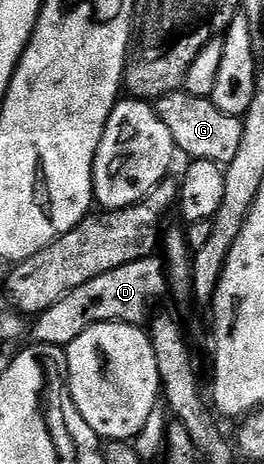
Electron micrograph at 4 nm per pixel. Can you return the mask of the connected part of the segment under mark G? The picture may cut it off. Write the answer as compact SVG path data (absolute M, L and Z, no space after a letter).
M177 90L167 96L159 97L155 101L154 107L160 113L163 121L170 126L171 133L174 134L176 147L181 153L184 152L192 160L212 160L215 164L227 166L238 154L238 146L242 146L244 137L244 122L239 116L231 116L218 106L207 96L189 96L183 91Z

